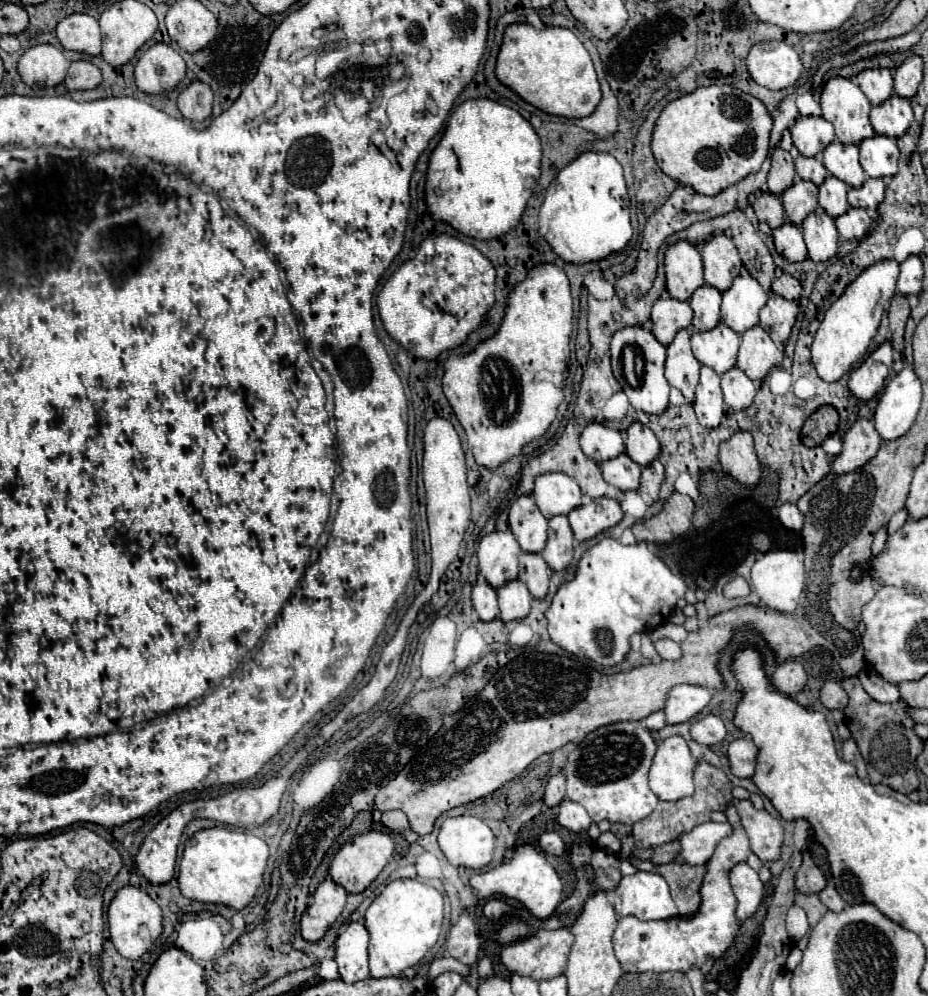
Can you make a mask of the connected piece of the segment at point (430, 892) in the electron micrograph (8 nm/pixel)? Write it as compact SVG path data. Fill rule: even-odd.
M417 879L389 883L365 913L365 927L371 935L369 967L371 977L399 977L407 967L417 965L437 943L443 925L443 895Z

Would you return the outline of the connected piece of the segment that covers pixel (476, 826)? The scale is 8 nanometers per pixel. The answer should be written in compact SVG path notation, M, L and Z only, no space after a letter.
M465 805L463 817L443 821L439 829L439 845L451 865L483 869L493 859L495 835L485 821L481 821L481 815L467 809L469 807Z

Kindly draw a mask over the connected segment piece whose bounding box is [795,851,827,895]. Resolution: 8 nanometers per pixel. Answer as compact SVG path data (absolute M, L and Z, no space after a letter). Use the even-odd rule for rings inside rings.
M805 851L803 853L803 865L799 867L799 873L797 873L797 879L795 879L795 887L799 893L805 893L805 895L811 895L811 893L819 893L823 891L827 885L823 873L819 871L819 867L813 863L811 855Z

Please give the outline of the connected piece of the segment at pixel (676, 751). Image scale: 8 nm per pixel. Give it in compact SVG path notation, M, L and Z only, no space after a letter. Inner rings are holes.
M669 737L665 739L655 753L651 771L649 771L649 787L661 801L679 801L683 797L689 797L693 793L693 769L697 761L693 761L693 755L685 743L683 737Z

